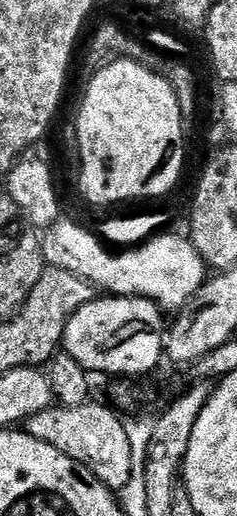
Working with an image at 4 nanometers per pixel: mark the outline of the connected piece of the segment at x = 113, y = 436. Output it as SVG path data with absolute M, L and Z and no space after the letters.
M90 401L74 407L48 407L27 420L27 430L31 437L42 439L59 449L59 453L71 457L78 467L91 469L91 473L95 473L95 477L114 493L122 491L135 474L133 446L126 420L121 420L111 408L101 403Z

